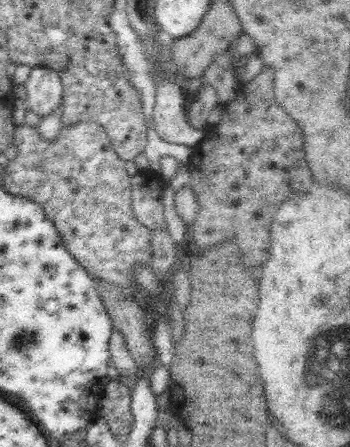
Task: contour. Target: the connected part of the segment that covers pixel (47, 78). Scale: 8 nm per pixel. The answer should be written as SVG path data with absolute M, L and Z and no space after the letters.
M34 66L25 84L28 111L45 118L56 110L63 100L62 80L52 68Z

